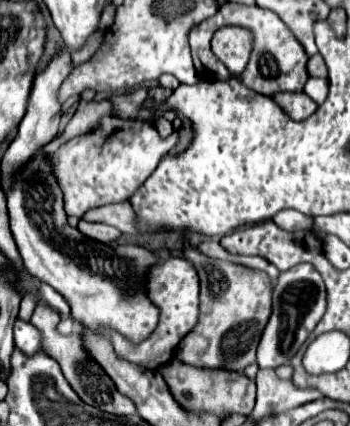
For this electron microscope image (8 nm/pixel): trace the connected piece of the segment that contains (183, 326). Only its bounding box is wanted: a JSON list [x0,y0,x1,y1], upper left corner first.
[106,257,198,369]

